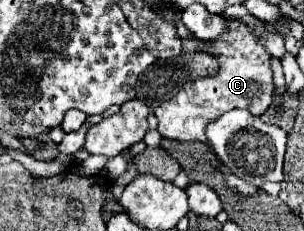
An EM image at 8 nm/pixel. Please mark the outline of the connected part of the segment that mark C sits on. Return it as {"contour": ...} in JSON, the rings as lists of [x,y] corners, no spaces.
{"contour":[[[231,19],[231,31],[227,35],[223,35],[223,39],[217,39],[215,47],[209,53],[219,57],[221,67],[219,67],[217,75],[185,83],[175,97],[171,97],[169,101],[161,103],[153,111],[155,117],[159,119],[157,131],[163,137],[175,139],[175,141],[203,141],[205,143],[207,141],[205,139],[205,125],[211,119],[217,119],[219,115],[223,115],[225,111],[231,111],[231,109],[247,109],[251,115],[263,115],[267,111],[267,107],[271,105],[271,95],[273,95],[273,75],[271,75],[271,63],[269,63],[271,55],[263,49],[259,39],[251,33],[251,29],[247,25],[243,25],[241,21]]]}

